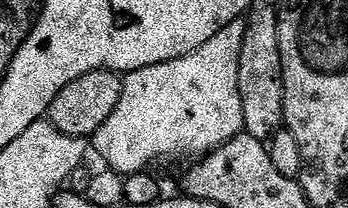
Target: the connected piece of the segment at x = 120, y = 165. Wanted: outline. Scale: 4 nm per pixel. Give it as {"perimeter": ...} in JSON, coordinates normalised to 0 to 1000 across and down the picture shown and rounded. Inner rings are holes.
{"perimeter":[[[690,87],[658,106],[658,125],[647,125],[647,144],[635,144],[624,163],[612,163],[612,183],[601,183],[601,202],[589,202],[589,221],[578,221],[566,240],[555,240],[555,260],[532,260],[506,288],[486,298],[463,298],[451,317],[417,317],[391,346],[368,346],[353,365],[353,428],[348,433],[348,490],[336,490],[336,529],[325,529],[325,548],[313,548],[313,572],[302,587],[302,606],[290,606],[290,625],[279,625],[267,659],[267,731],[299,769],[305,803],[316,822],[342,832],[345,846],[362,856],[385,837],[385,827],[425,822],[454,769],[537,769],[534,779],[560,779],[586,750],[598,750],[606,731],[621,731],[635,702],[647,702],[652,683],[667,673],[672,654],[690,649],[701,630],[698,611],[698,514],[693,510],[693,394],[687,361],[693,356],[693,250],[704,221],[704,163],[710,159],[710,96]]]}

